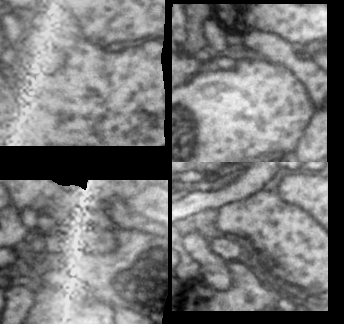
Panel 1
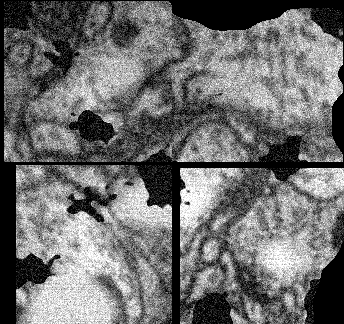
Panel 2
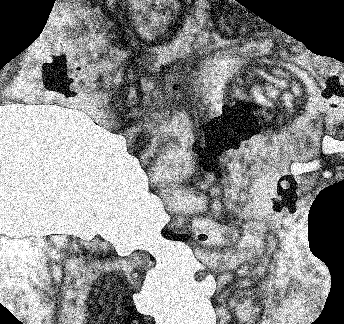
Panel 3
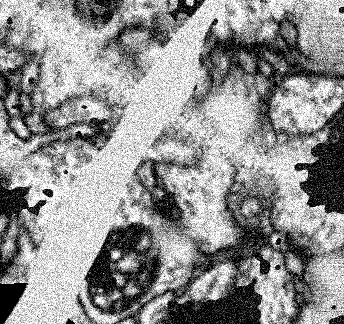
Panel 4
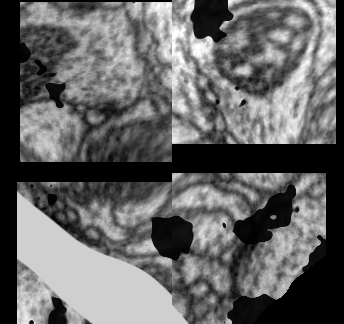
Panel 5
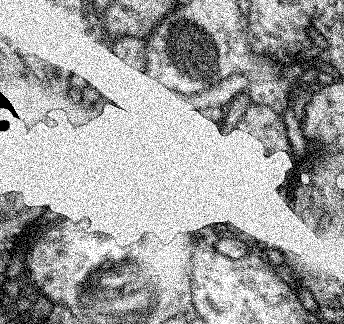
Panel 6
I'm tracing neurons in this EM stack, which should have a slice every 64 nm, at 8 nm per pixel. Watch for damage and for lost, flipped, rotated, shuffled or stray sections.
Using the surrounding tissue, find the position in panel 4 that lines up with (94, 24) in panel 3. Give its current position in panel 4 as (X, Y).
(317, 234)

